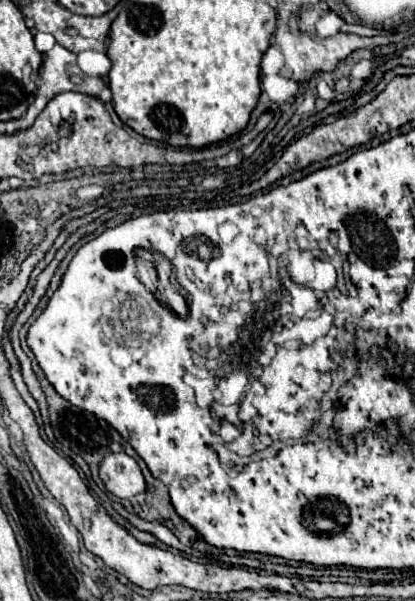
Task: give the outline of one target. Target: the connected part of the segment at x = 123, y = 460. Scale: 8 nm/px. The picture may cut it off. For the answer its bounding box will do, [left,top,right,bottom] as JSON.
[99,452,145,498]

